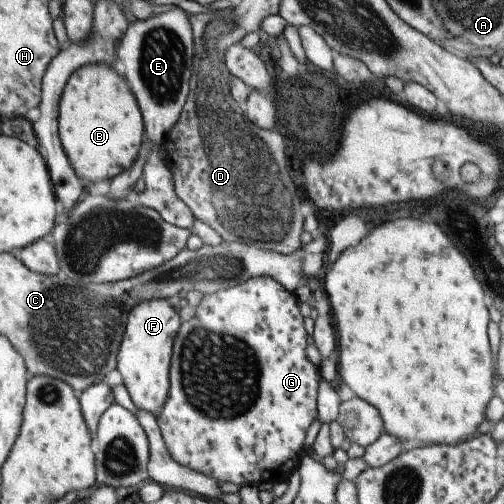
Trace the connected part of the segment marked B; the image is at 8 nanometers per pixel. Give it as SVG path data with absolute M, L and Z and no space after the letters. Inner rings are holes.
M91 63L78 68L61 94L60 137L67 156L76 173L85 182L99 182L116 176L134 166L146 138L146 120L138 97L131 90L129 81L107 63Z

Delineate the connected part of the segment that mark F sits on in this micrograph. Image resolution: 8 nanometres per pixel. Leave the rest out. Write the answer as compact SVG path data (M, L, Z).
M154 295L150 300L144 300L137 303L129 313L128 328L126 335L118 354L118 370L123 376L123 382L129 389L133 402L139 409L145 409L158 417L158 414L165 407L167 399L170 396L170 372L174 354L175 339L181 328L181 316L175 306L166 298L158 298Z

